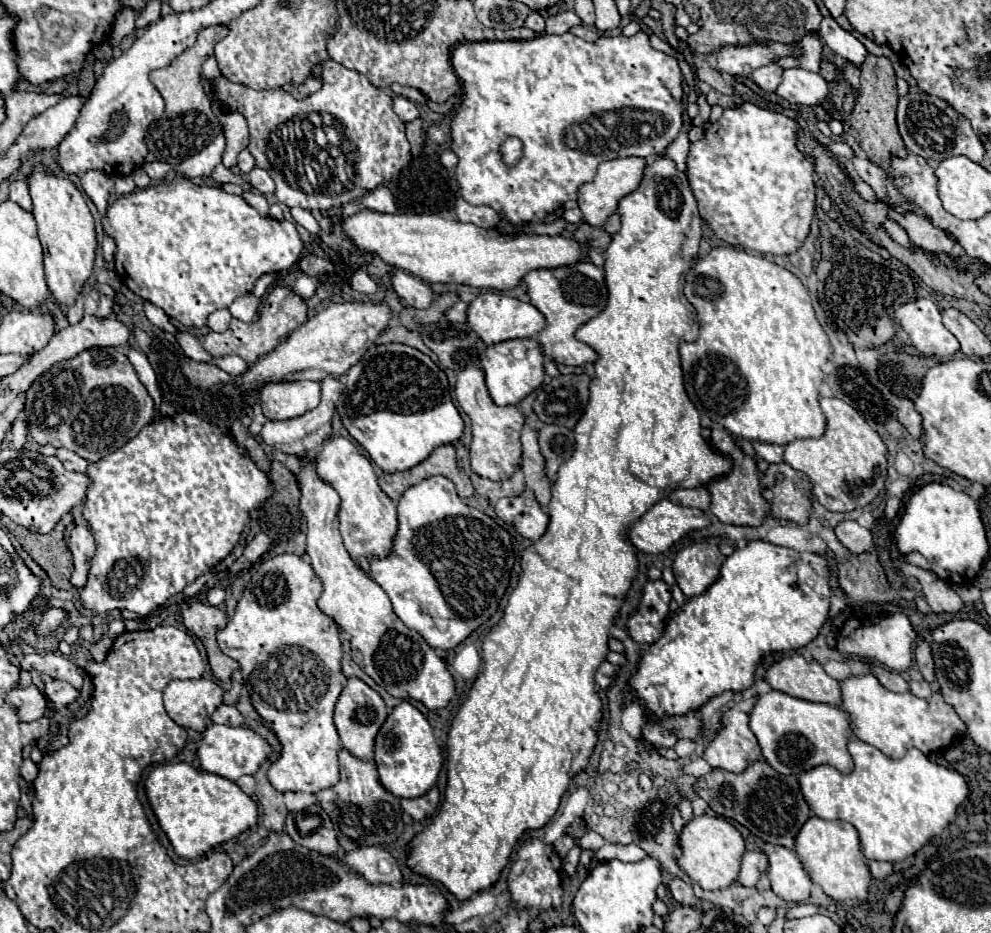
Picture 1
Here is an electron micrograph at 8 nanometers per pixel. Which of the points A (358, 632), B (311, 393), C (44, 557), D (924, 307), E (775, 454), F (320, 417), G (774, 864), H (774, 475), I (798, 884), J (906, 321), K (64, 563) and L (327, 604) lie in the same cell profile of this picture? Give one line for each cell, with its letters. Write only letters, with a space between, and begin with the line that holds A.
A L
B
C K
D J
E
F
G I
H

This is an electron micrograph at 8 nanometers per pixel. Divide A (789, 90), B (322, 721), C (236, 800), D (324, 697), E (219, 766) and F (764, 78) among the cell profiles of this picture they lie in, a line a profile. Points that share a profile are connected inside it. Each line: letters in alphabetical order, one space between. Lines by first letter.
A
B D
C
E
F

